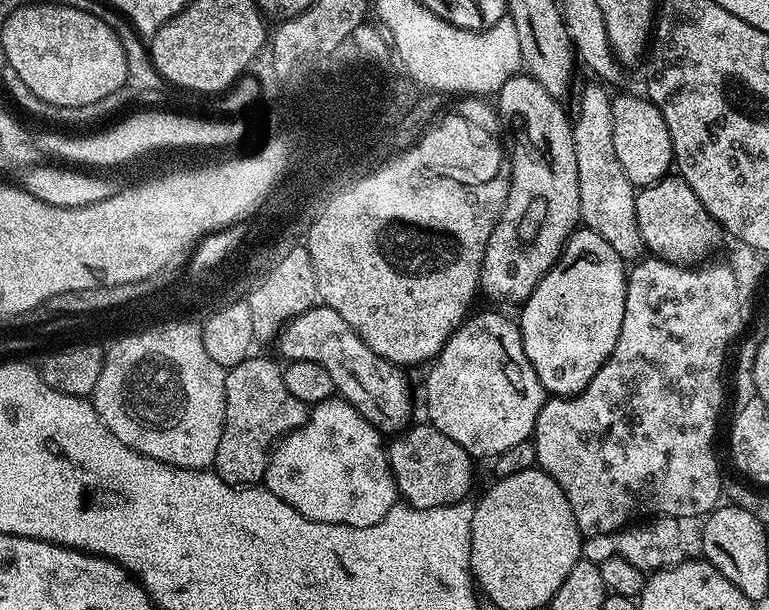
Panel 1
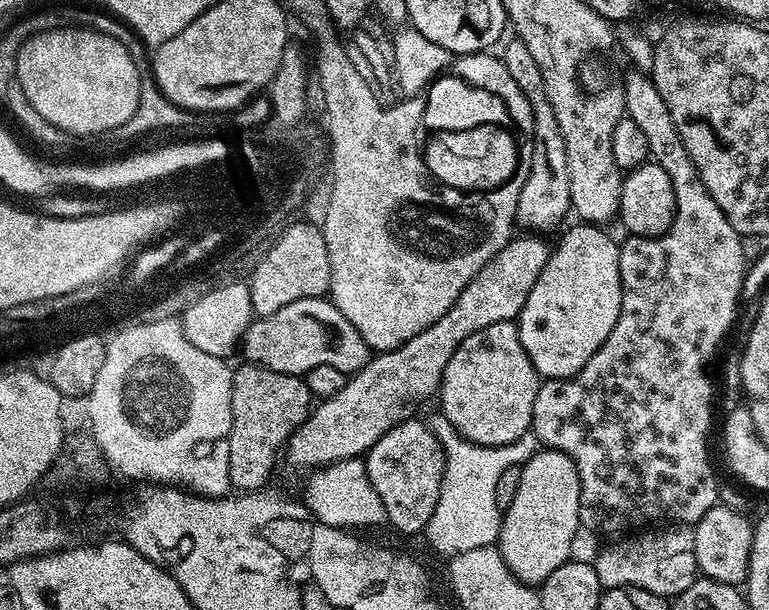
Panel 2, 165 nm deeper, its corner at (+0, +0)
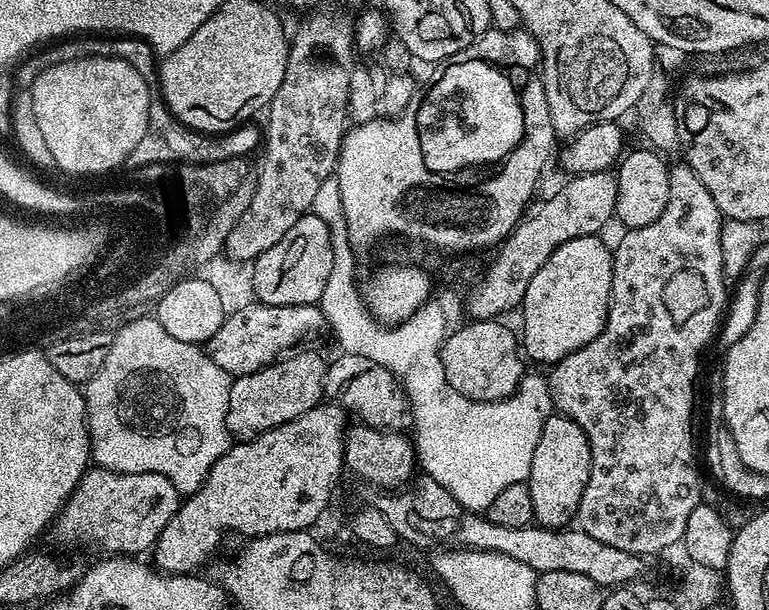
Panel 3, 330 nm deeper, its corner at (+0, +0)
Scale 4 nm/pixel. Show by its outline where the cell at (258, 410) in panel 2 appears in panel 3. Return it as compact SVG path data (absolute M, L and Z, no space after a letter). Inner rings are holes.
M293 351L254 374L233 379L226 410L226 426L233 437L241 441L253 440L271 428L280 428L286 422L306 414L306 410L321 407L325 399L324 383L329 361L323 360L316 352L300 351Z

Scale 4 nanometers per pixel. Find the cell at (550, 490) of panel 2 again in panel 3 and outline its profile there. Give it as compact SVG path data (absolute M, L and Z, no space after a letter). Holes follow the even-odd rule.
M553 414L544 421L538 446L534 446L534 462L530 462L530 474L526 481L530 499L534 502L534 520L542 528L569 527L576 520L576 511L582 502L582 490L590 478L590 442L568 416Z

